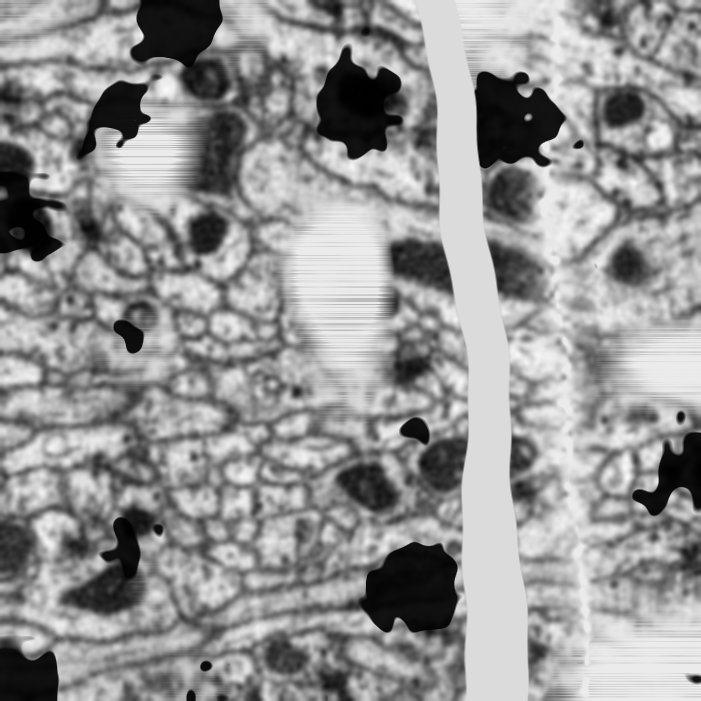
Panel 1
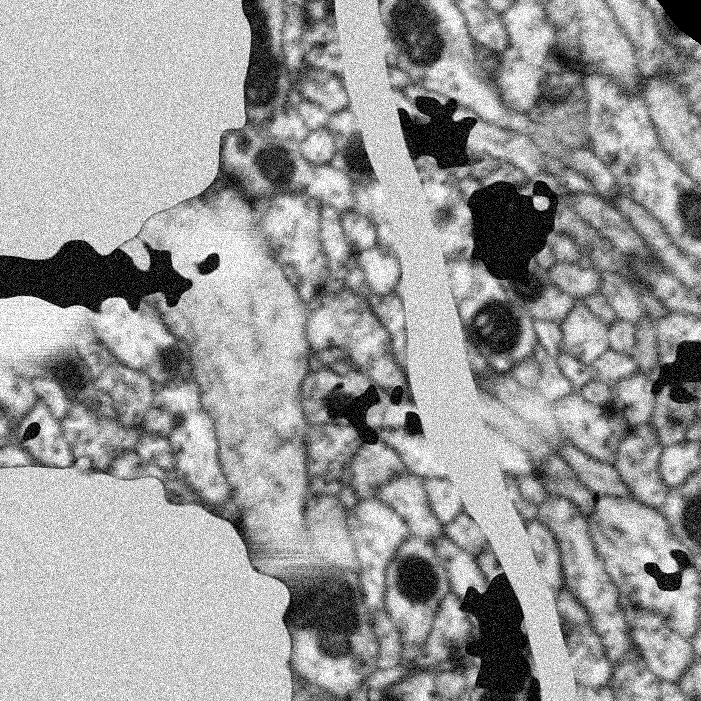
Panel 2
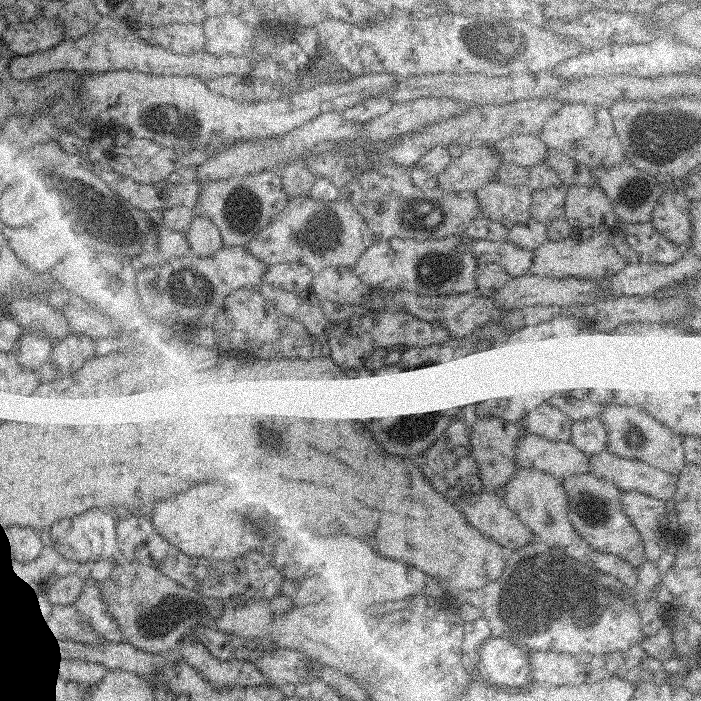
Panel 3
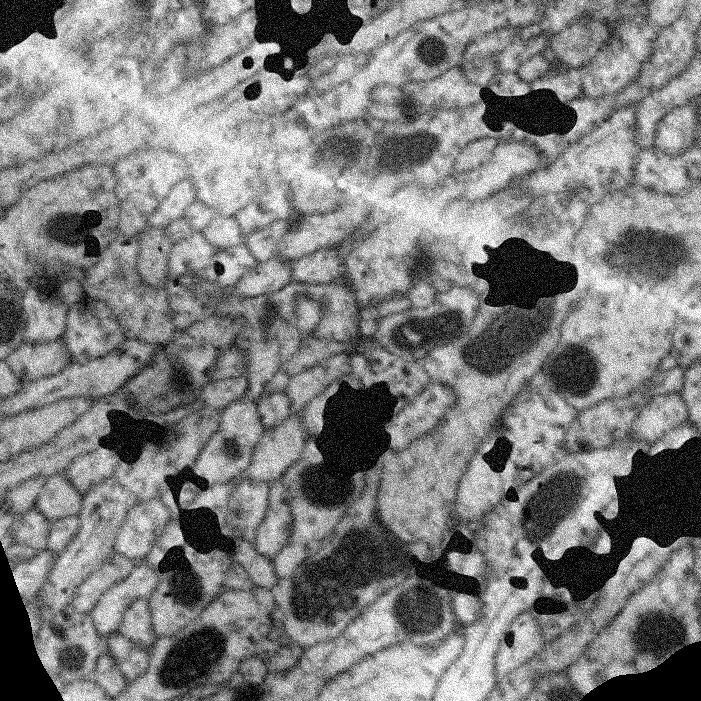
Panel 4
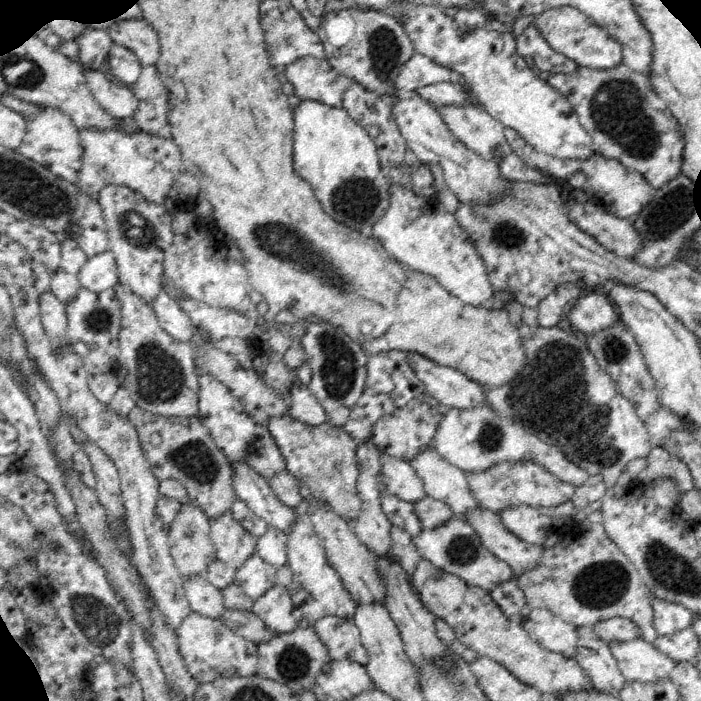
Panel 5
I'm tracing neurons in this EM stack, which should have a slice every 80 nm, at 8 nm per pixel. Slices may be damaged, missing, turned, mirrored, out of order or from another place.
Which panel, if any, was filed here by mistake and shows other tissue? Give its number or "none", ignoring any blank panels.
none

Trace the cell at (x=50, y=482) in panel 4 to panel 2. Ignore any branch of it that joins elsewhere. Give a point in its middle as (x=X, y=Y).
(x=697, y=681)

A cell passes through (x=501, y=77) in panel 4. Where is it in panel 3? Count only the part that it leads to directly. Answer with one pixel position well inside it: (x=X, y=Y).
(x=203, y=238)

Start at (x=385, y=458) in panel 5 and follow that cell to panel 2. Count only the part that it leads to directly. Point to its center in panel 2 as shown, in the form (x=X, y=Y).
(x=445, y=495)

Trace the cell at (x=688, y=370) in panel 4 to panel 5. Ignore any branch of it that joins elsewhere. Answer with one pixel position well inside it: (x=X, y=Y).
(x=418, y=73)

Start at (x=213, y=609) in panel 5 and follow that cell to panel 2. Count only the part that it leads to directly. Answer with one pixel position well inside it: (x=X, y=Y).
(x=625, y=302)

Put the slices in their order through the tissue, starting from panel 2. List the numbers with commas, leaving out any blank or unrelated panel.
2, 3, 5, 1, 4

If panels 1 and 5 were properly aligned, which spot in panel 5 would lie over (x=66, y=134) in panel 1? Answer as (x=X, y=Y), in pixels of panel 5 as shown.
(x=648, y=492)

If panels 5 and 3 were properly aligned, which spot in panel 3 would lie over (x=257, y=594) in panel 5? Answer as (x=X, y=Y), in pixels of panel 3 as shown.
(x=558, y=197)

